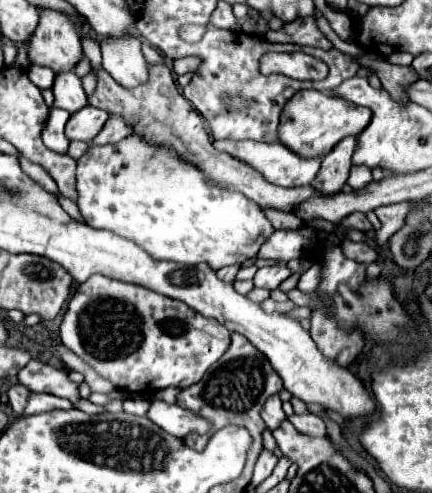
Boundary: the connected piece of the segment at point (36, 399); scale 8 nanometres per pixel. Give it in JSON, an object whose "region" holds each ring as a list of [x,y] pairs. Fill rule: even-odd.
{"region":[[[30,394],[24,412],[18,414],[16,418],[32,416],[32,414],[38,414],[38,412],[50,412],[50,410],[58,410],[58,408],[68,410],[68,408],[72,408],[72,402],[58,398],[58,396],[52,396],[52,394]]]}

